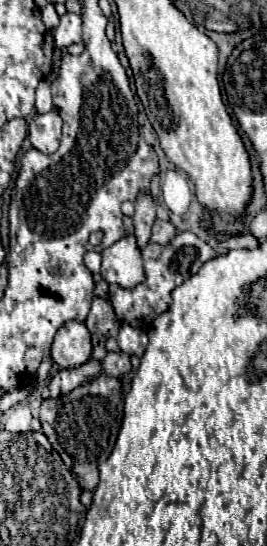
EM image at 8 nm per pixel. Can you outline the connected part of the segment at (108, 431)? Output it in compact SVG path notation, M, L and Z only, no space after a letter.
M101 373L97 379L73 389L69 395L45 399L41 403L39 419L43 433L51 441L53 449L61 455L65 465L75 473L81 489L93 491L99 483L99 461L105 461L111 455L123 419L119 379Z

